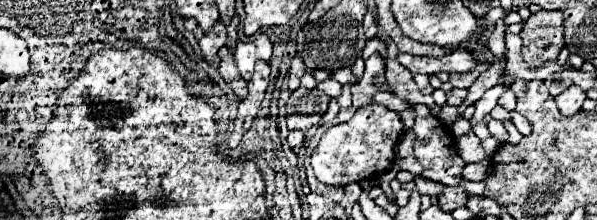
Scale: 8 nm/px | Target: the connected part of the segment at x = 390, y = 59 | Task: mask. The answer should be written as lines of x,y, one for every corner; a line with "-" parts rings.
387,40
387,84
389,88
399,96
403,98
405,102
423,102
431,108
431,112
437,116
439,112
439,106
435,104
435,100
431,96
423,96
419,90
417,90
417,84
413,82
413,76
411,72
397,62
397,46
393,40

